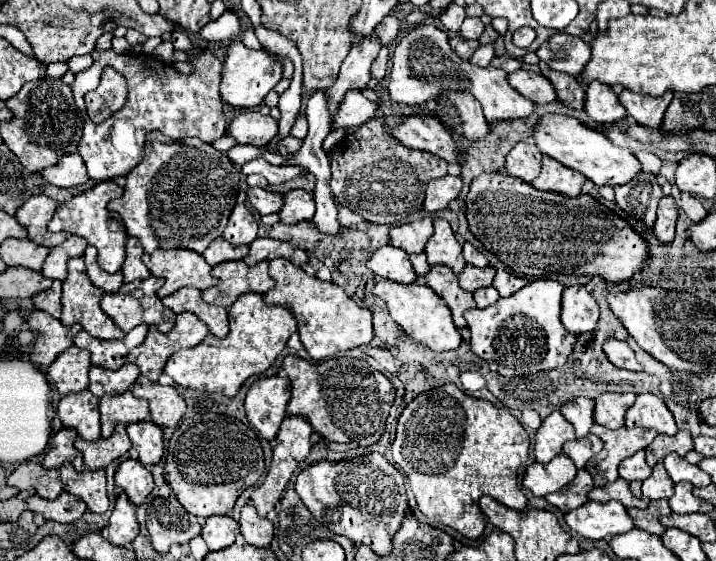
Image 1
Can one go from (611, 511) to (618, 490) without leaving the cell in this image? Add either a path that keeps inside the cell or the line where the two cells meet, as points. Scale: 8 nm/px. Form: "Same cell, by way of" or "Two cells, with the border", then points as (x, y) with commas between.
Two cells, with the border (588, 500), (603, 503), (606, 503), (607, 501), (618, 501), (621, 505), (623, 505), (623, 507), (626, 507), (628, 510)

